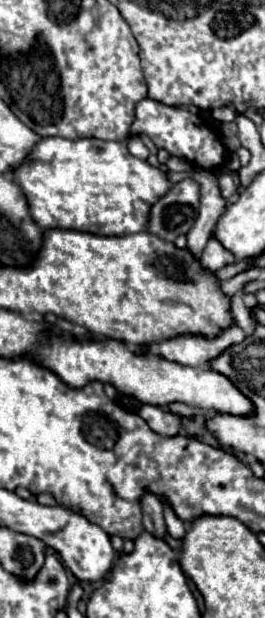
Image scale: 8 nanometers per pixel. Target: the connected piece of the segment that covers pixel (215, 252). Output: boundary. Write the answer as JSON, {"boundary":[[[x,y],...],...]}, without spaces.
{"boundary":[[[210,238],[202,252],[202,264],[208,270],[220,270],[228,264],[234,264],[234,256],[216,238]]]}

